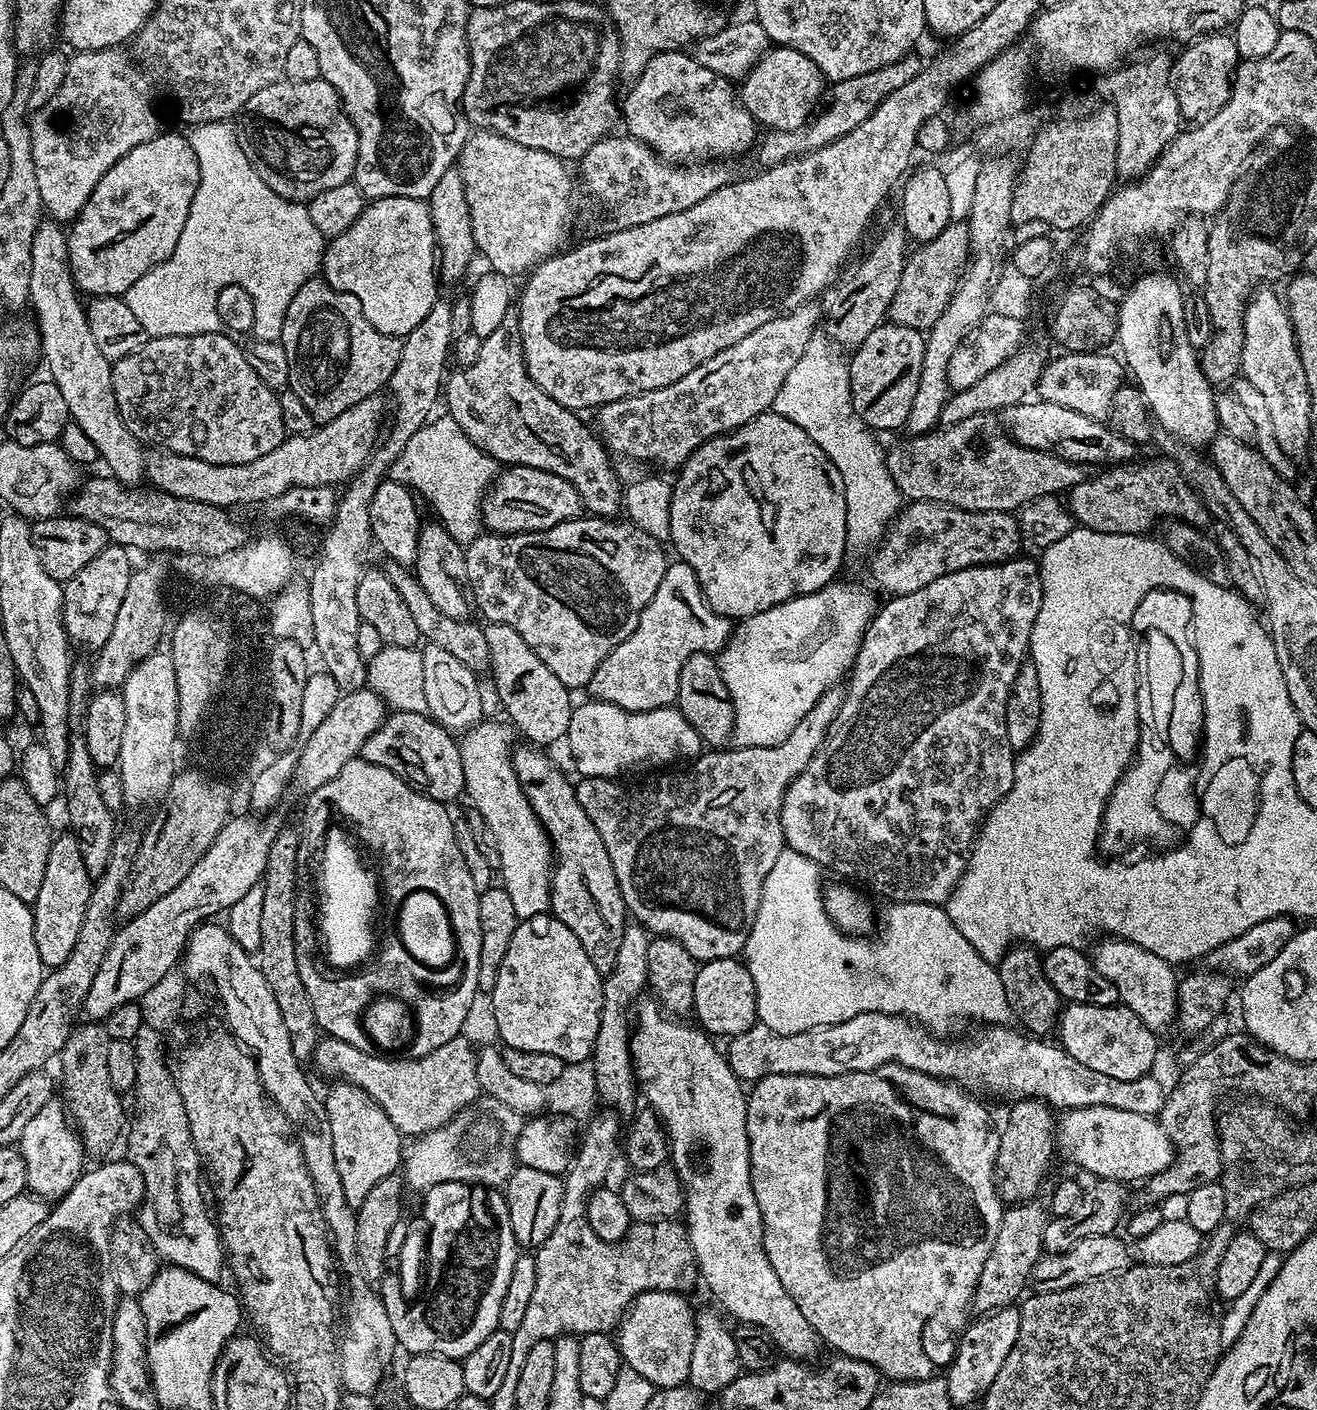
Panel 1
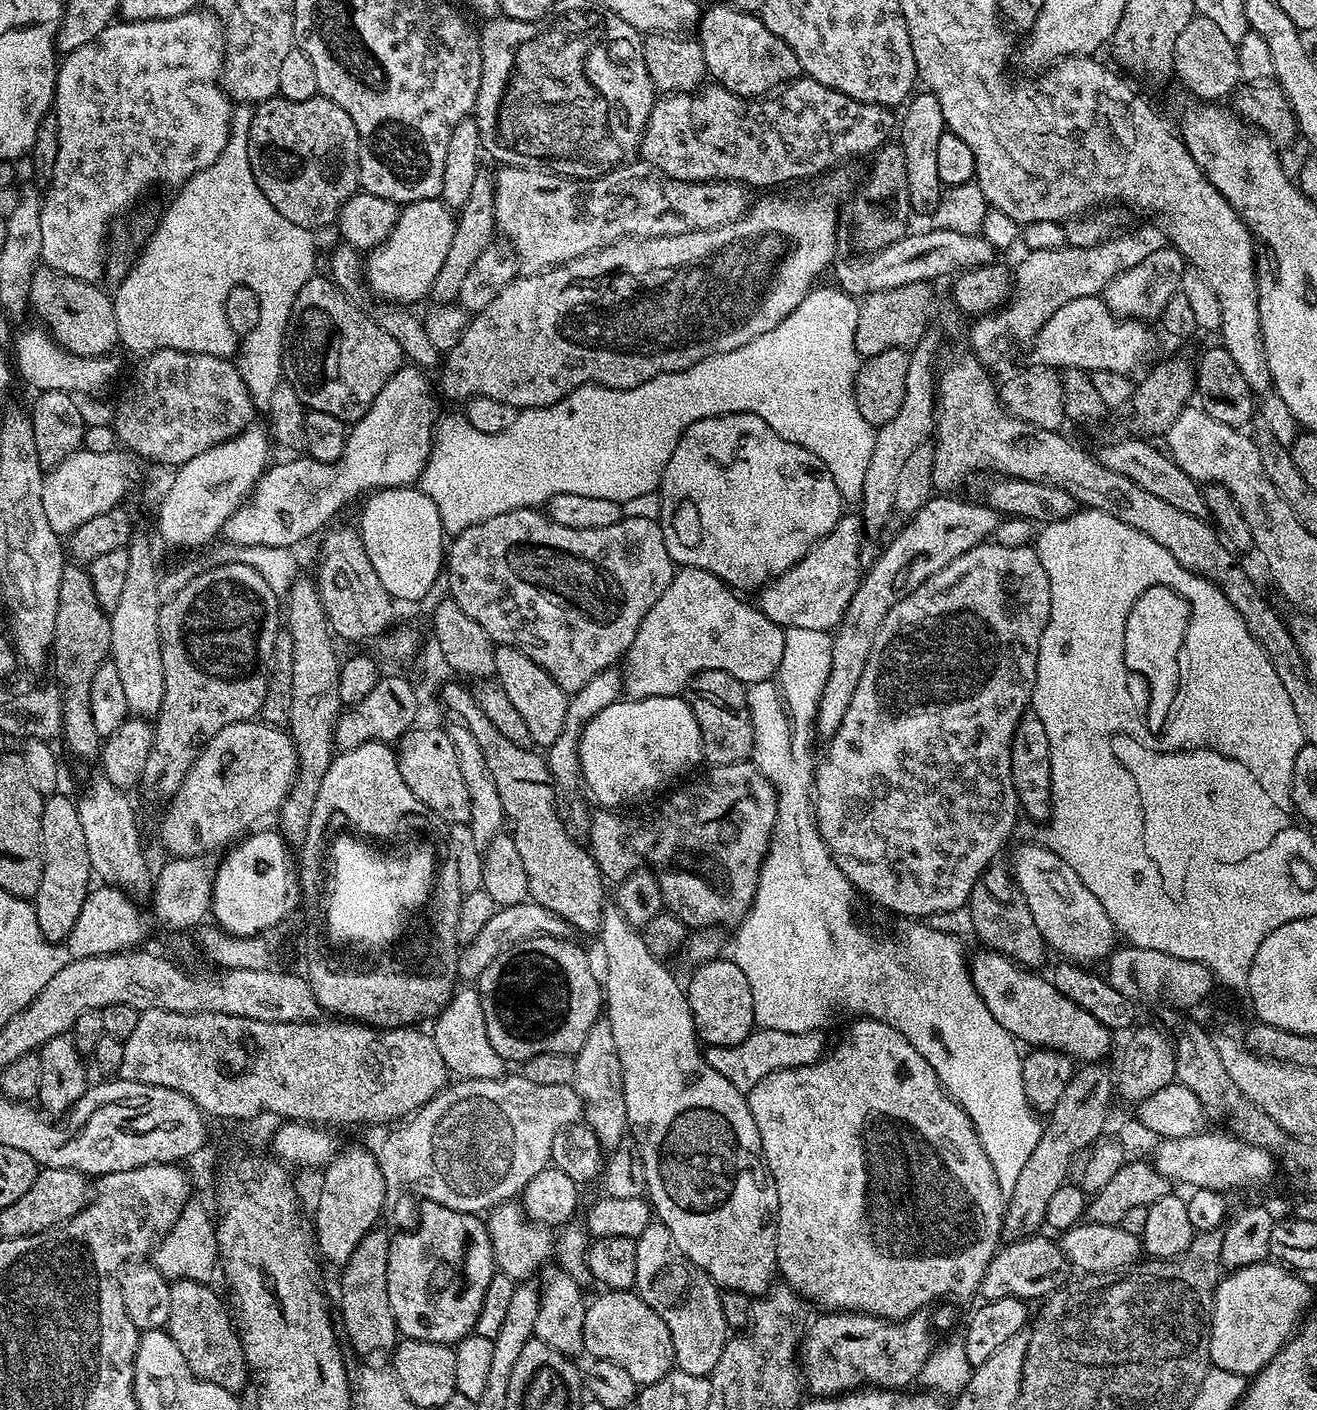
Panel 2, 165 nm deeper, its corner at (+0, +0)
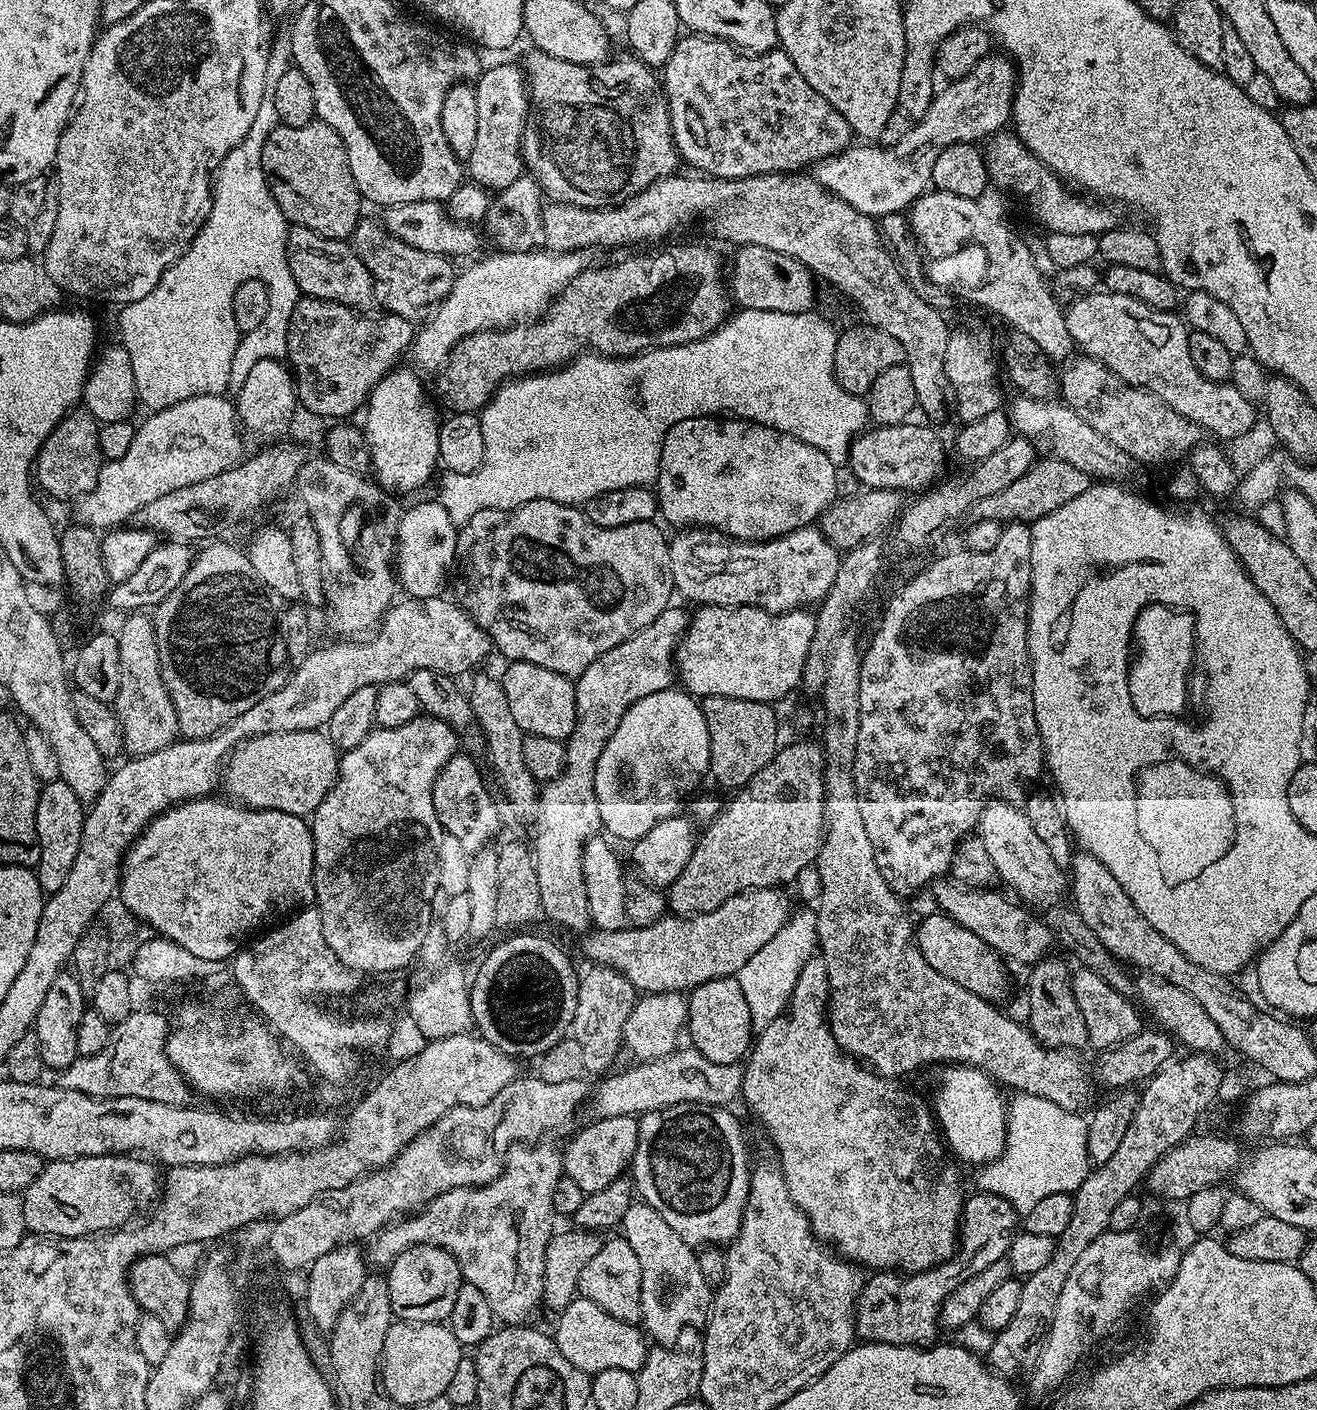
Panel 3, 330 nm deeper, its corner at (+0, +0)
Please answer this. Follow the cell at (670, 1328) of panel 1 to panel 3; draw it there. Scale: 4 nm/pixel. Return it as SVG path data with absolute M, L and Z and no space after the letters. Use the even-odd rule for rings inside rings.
M574 1298L559 1309L557 1316L560 1317L556 1320L554 1331L556 1345L571 1364L578 1366L578 1370L595 1374L617 1368L637 1373L646 1362L650 1344L645 1333L635 1324L627 1324L606 1314L602 1306L594 1306L594 1302L583 1298Z

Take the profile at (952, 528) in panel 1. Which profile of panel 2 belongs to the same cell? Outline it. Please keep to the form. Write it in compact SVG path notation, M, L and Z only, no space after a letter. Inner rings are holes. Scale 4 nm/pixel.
M841 515L826 538L822 538L790 570L786 570L774 580L769 580L759 589L758 607L775 624L787 630L822 630L831 633L840 627L840 619L848 609L862 579L860 570L860 536L862 520L859 515Z

